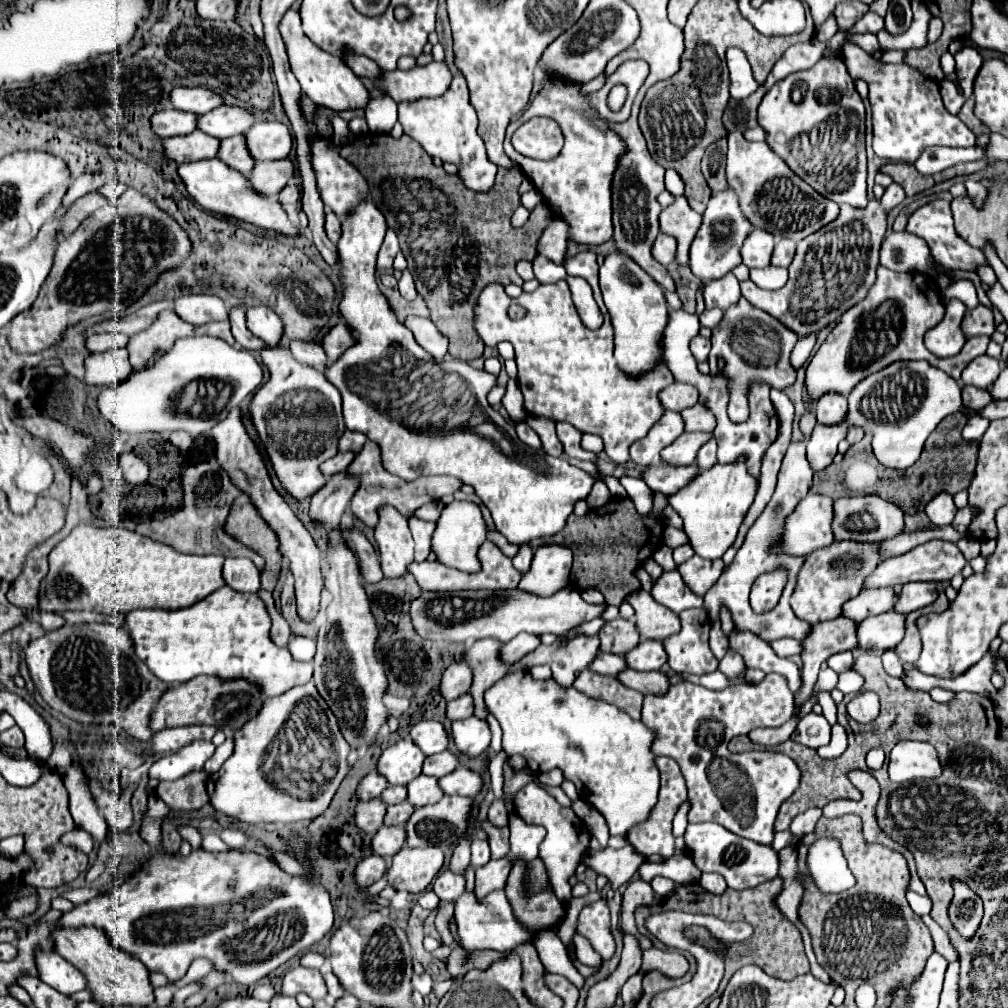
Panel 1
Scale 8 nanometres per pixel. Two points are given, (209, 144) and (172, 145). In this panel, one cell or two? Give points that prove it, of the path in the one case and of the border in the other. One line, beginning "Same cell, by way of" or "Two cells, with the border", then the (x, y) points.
Same cell, by way of (191, 149)

